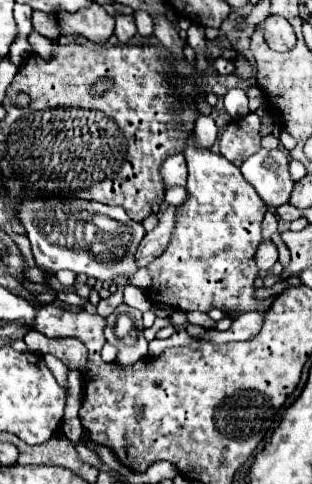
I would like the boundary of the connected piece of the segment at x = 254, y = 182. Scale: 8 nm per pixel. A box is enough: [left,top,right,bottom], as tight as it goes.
[241,148,293,208]

